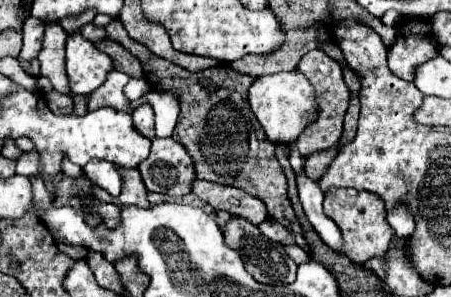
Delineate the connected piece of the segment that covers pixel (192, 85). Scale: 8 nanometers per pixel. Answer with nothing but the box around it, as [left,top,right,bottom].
[106,20,310,254]

